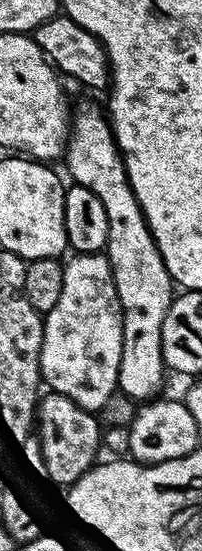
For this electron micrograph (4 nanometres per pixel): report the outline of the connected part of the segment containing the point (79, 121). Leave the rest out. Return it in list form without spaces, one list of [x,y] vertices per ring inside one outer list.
[[[103,111],[75,113],[74,123],[70,128],[70,135],[66,145],[66,161],[68,160],[68,172],[75,183],[81,184],[86,190],[90,190],[102,202],[106,210],[106,222],[108,223],[108,246],[106,255],[112,273],[114,274],[114,286],[118,290],[118,302],[122,306],[122,366],[120,367],[121,393],[133,396],[136,402],[144,402],[155,397],[164,380],[166,369],[162,358],[162,322],[166,322],[166,310],[170,310],[174,299],[174,281],[162,262],[162,254],[152,237],[152,231],[148,229],[146,218],[142,214],[142,206],[138,198],[132,192],[128,176],[124,173],[122,153],[116,144],[116,138],[112,134],[112,125],[109,117]]]

